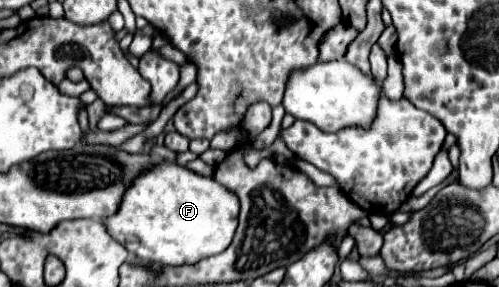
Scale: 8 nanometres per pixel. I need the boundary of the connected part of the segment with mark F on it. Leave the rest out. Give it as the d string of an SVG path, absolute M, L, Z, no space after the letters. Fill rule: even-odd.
M162 162L154 166L154 170L146 172L142 180L134 182L134 188L130 188L130 192L126 192L126 198L122 200L122 208L110 220L106 220L106 226L110 236L140 260L164 266L184 266L224 252L238 228L238 214L240 200L232 190L218 184L214 178L200 176L180 164Z

